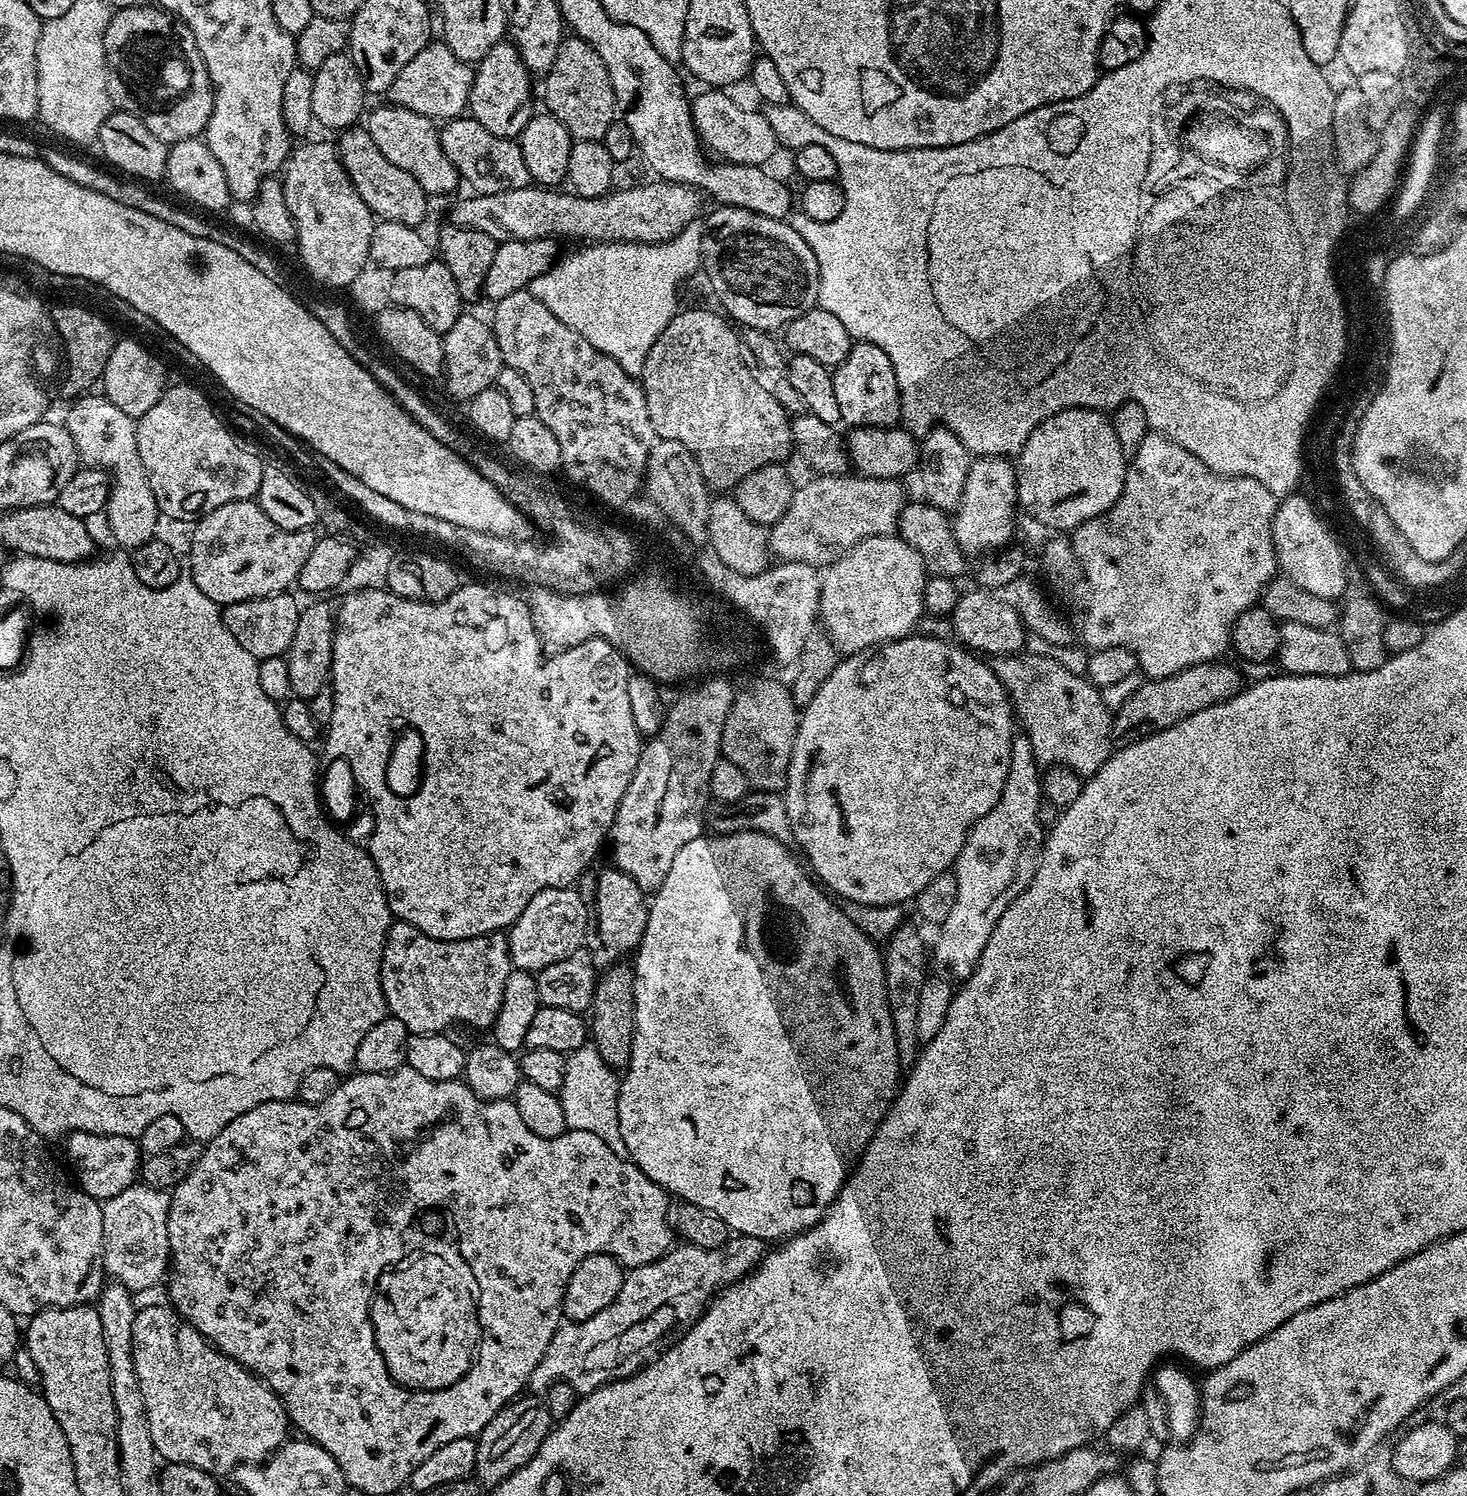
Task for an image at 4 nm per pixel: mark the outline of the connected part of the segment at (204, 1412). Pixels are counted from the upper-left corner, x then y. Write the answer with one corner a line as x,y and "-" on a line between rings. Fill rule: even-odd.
152,1304
148,1308
148,1312
137,1311
134,1318
134,1350
132,1353
134,1354
134,1370
138,1370
138,1386
142,1386
142,1402
146,1402
146,1418
150,1422
150,1438
154,1442
157,1457
161,1461
170,1464
198,1466
198,1470
206,1470
213,1476
220,1478
223,1477
223,1472
224,1475
231,1473
232,1469
237,1468
240,1464
254,1464
267,1460
285,1440
289,1439
288,1412
285,1410
283,1402
274,1394
274,1390
270,1390
270,1386
253,1374
249,1368
243,1368
237,1360
230,1358
224,1352
219,1352
203,1334
194,1330
194,1326
190,1326
190,1322
183,1320
175,1308
171,1306
163,1308
160,1304

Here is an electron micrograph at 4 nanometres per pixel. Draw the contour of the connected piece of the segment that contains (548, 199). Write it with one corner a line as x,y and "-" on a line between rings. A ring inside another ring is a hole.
653,179
653,184
640,184
637,188
624,188
621,192
612,190
605,196
598,197
580,197
573,195
568,190
553,190
548,186
529,186
527,188
519,188
518,190
502,190
498,194
468,194
465,200
460,200
448,212
446,217
447,223
458,226
459,228
469,228
470,230
478,230
482,234
486,234
491,240
503,242
505,240
550,240
553,238
561,238
560,236
569,236
572,240
584,240
580,242
623,242
625,244
661,244
667,240
673,240
678,234
682,234
682,230
686,230
686,226
690,226
690,222
694,222
701,215
700,200
701,193
692,188
688,184
675,184
669,180

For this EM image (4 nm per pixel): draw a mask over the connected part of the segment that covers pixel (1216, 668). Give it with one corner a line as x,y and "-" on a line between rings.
1215,660
1210,663
1196,663
1178,674
1166,678
1143,681
1134,692
1115,711
1112,722
1112,737
1115,741
1132,743
1136,739
1148,736
1152,732
1168,729
1176,725
1182,717
1204,710
1207,706
1220,704
1236,696
1243,687
1241,671
1225,661

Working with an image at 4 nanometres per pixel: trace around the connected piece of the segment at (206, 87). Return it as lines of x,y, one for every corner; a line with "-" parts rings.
159,6
121,8
113,11
110,26
104,35
104,53
108,71
108,93
113,109
134,114
163,144
174,145
183,140
197,139
210,122
214,94
210,74
204,65
202,54
194,42
190,26
176,19

